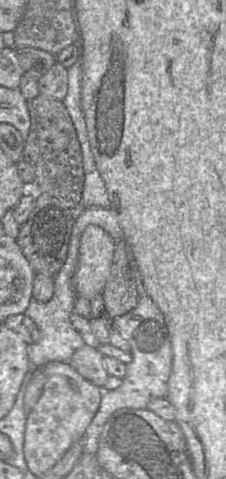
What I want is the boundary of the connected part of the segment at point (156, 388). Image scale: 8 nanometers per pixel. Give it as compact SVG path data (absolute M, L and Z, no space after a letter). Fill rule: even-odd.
M137 272L138 304L128 313L112 320L112 329L128 341L131 346L131 362L126 364L126 374L122 384L113 390L103 391L99 408L87 426L83 436L83 453L95 453L102 428L107 419L117 410L146 409L154 398L163 398L167 394L167 382L171 373L173 351L169 329L165 317L146 293Z

